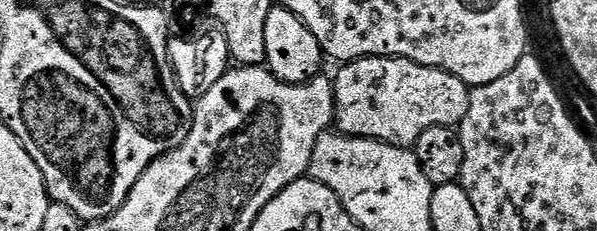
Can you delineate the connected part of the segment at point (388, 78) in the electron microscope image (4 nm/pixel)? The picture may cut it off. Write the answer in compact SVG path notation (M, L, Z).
M359 58L356 62L349 62L338 67L339 75L334 75L335 83L335 121L338 133L347 134L350 138L372 138L378 142L384 142L390 146L402 146L404 148L414 147L415 141L421 136L421 132L429 132L429 128L438 126L458 127L463 121L465 112L469 112L469 100L471 99L471 90L457 76L453 76L444 70L422 66L416 62L411 62L407 58Z

